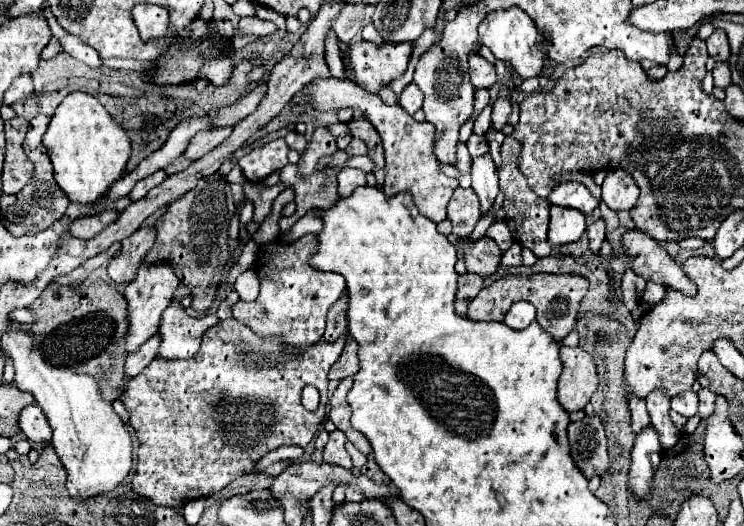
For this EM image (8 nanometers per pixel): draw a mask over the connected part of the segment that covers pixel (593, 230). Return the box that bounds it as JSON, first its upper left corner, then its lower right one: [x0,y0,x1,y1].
[586,218,606,252]

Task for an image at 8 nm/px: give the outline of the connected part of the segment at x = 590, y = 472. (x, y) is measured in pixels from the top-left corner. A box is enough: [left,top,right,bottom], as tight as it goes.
[568,418,608,478]

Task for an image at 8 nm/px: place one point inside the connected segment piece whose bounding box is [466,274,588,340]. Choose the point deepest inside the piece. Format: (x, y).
(556, 296)

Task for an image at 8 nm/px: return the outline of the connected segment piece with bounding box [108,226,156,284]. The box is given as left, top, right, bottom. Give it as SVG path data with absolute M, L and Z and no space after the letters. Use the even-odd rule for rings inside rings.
M138 228L132 236L124 238L120 254L110 260L108 264L108 276L116 284L128 284L136 278L136 270L140 266L140 260L146 256L146 252L152 248L156 238L156 230L150 228Z

